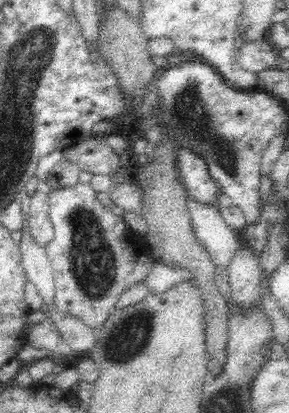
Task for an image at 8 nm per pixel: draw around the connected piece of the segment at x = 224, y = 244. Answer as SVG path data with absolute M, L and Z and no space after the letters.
M187 199L187 208L195 237L201 247L209 252L213 265L227 267L240 244L237 230L225 223L214 206Z

